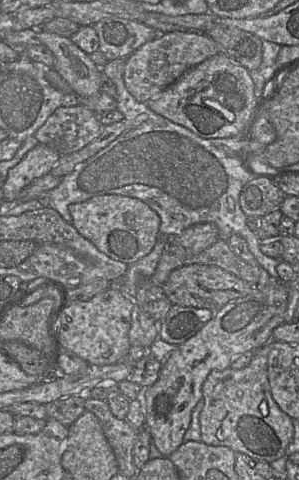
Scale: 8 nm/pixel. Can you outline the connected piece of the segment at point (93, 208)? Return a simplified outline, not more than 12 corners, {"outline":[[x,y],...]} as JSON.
{"outline":[[117,194],[70,204],[76,230],[127,265],[149,254],[160,217]]}

